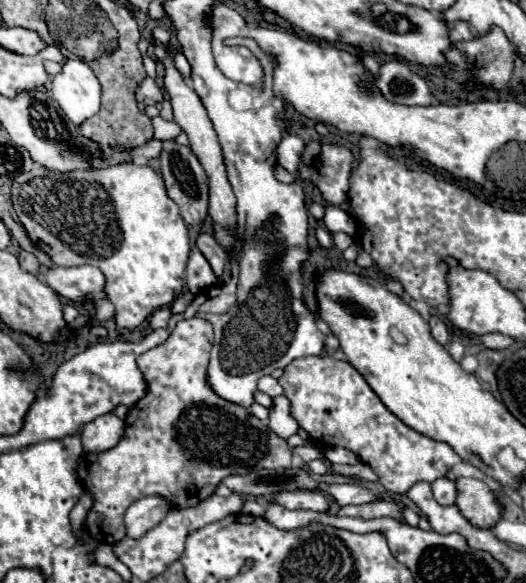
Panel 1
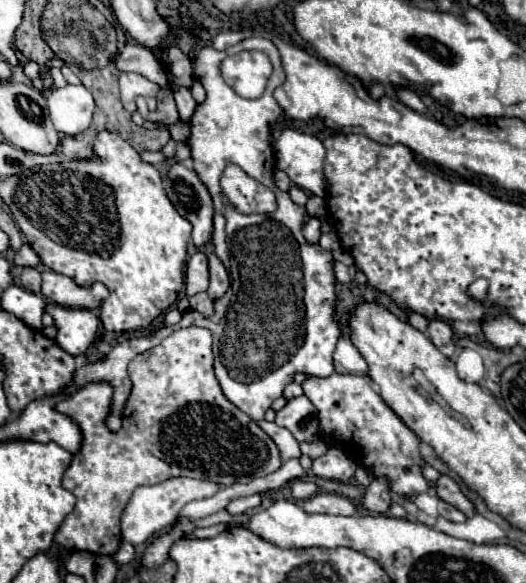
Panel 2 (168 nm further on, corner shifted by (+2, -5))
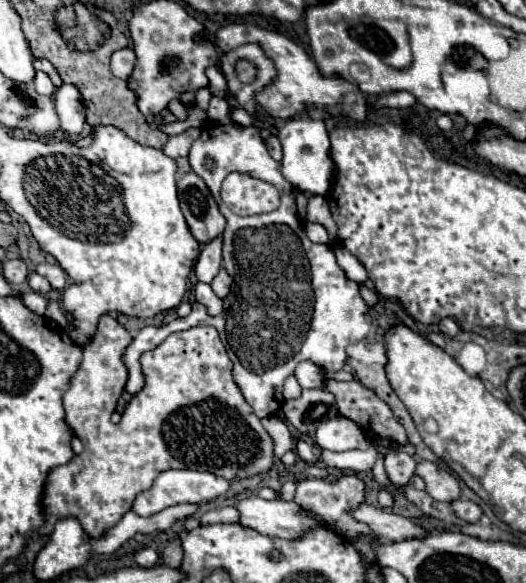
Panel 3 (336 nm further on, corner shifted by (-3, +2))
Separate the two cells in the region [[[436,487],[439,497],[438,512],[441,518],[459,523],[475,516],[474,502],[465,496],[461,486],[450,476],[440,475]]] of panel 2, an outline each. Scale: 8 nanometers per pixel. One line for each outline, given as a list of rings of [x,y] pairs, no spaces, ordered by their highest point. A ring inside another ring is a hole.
[[[440,475],[436,487],[439,499],[448,502],[448,504],[453,504],[460,512],[464,513],[467,519],[475,516],[476,508],[474,502],[465,496],[461,486],[450,476]]]
[[[441,499],[438,500],[438,512],[441,518],[455,523],[465,522],[467,519],[464,513],[460,512],[453,504],[448,504]]]

